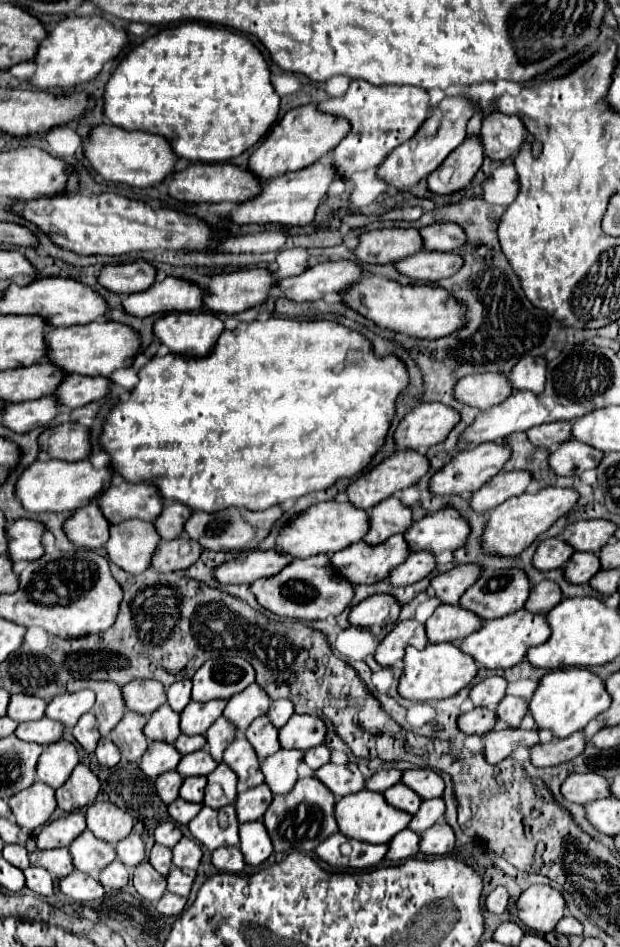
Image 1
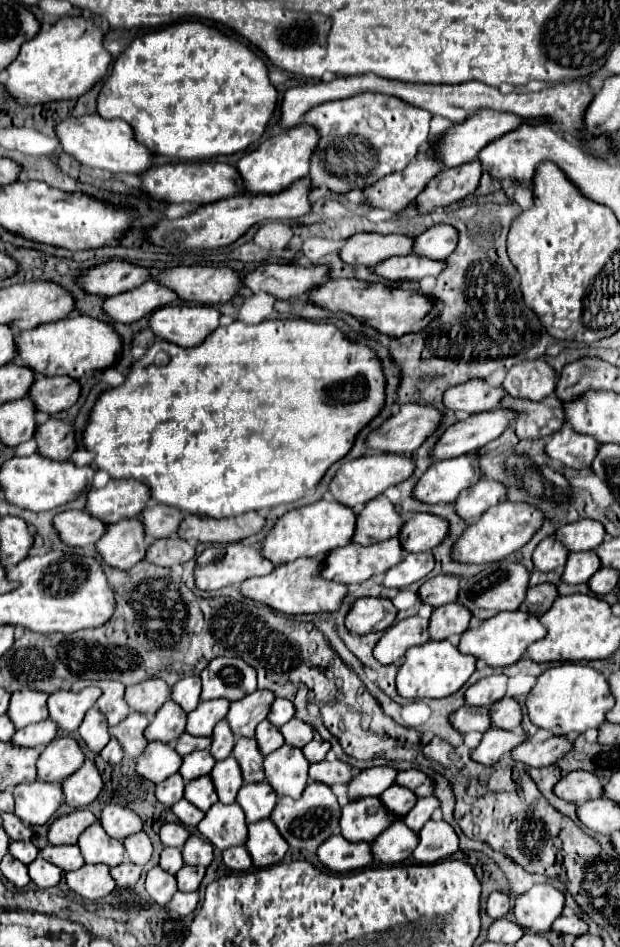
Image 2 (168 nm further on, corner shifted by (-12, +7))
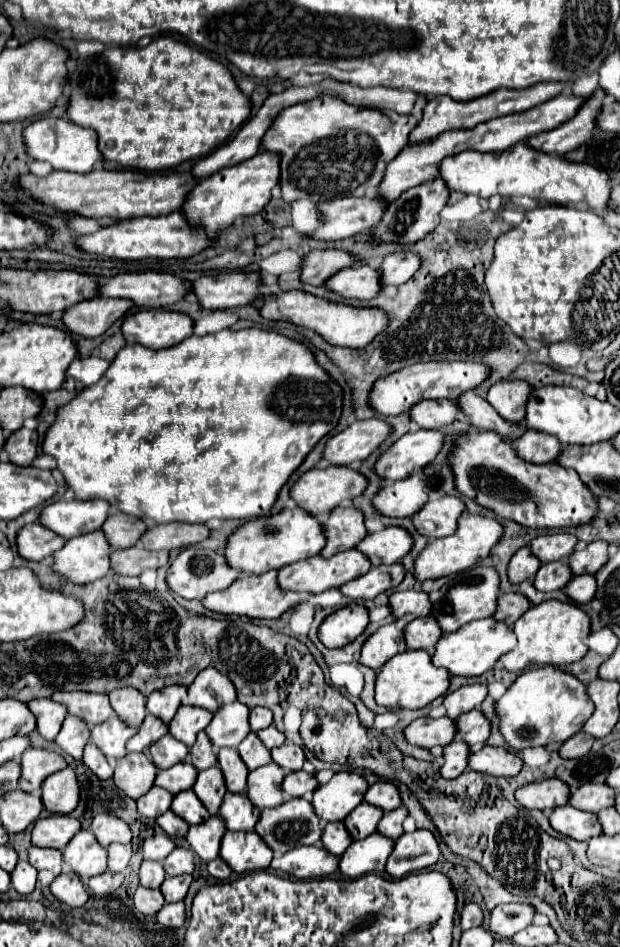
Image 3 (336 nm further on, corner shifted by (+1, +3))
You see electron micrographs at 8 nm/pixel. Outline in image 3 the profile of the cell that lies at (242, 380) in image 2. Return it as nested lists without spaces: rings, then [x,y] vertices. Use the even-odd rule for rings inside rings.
[[[246,328],[246,330],[220,330],[216,334],[206,336],[190,336],[184,342],[164,348],[152,350],[146,346],[124,346],[116,360],[110,364],[106,374],[92,386],[84,388],[74,400],[66,406],[58,408],[56,420],[46,432],[42,450],[56,458],[58,470],[62,472],[66,484],[74,490],[78,500],[102,498],[112,506],[116,504],[124,514],[138,516],[142,520],[154,524],[168,522],[186,522],[186,524],[204,524],[212,518],[252,518],[252,516],[268,516],[282,486],[290,480],[290,476],[298,470],[298,466],[306,460],[312,448],[338,426],[342,416],[342,400],[344,392],[330,374],[318,366],[314,352],[298,340],[282,336],[272,330]]]

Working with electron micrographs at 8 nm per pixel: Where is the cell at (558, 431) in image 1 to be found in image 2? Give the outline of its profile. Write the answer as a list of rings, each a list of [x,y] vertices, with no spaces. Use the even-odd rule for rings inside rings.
[[[505,394],[499,406],[517,414],[513,420],[513,428],[519,438],[549,438],[563,424],[563,408],[555,394],[551,394],[543,402],[511,398],[509,394]]]

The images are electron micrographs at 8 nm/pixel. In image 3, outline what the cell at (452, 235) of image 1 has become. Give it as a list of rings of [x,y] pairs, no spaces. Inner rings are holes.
[[[410,250],[388,254],[380,266],[382,282],[386,286],[400,286],[418,272],[420,264],[422,264],[422,260],[418,258],[418,254],[414,254]]]

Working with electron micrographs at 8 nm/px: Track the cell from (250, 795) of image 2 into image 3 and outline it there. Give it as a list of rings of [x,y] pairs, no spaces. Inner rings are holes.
[[[226,794],[220,806],[220,816],[226,820],[228,830],[254,830],[260,810],[246,798],[246,794]]]

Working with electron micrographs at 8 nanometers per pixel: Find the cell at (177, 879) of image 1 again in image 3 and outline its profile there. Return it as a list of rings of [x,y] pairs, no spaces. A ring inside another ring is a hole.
[[[190,874],[168,876],[168,878],[162,882],[162,886],[160,886],[160,890],[162,890],[166,902],[178,902],[178,900],[184,900],[190,882],[192,882],[192,876],[190,876]]]

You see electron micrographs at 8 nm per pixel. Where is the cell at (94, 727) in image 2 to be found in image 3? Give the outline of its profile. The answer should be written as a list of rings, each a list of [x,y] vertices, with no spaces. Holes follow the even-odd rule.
[[[72,714],[66,716],[60,734],[56,736],[56,744],[68,752],[72,758],[80,760],[82,758],[82,750],[90,740],[90,728],[86,726],[86,722],[82,722],[82,718],[74,718]]]

